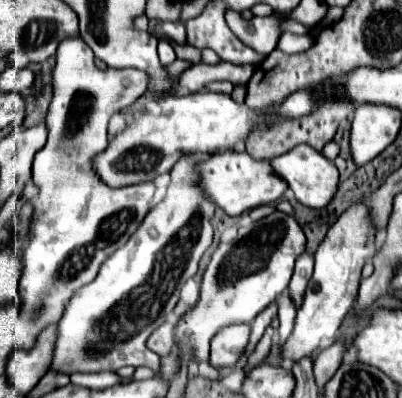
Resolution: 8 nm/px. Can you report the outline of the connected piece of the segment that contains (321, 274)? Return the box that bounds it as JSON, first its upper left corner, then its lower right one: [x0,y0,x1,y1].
[280,203,376,369]

